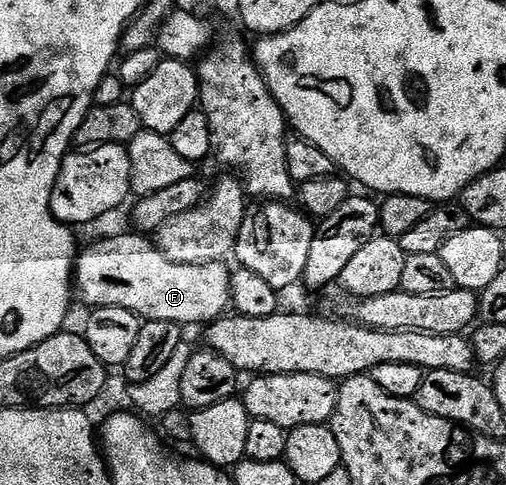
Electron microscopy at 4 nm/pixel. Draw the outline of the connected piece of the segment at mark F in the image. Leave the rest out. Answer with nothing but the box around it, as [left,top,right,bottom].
[74,232,232,328]

